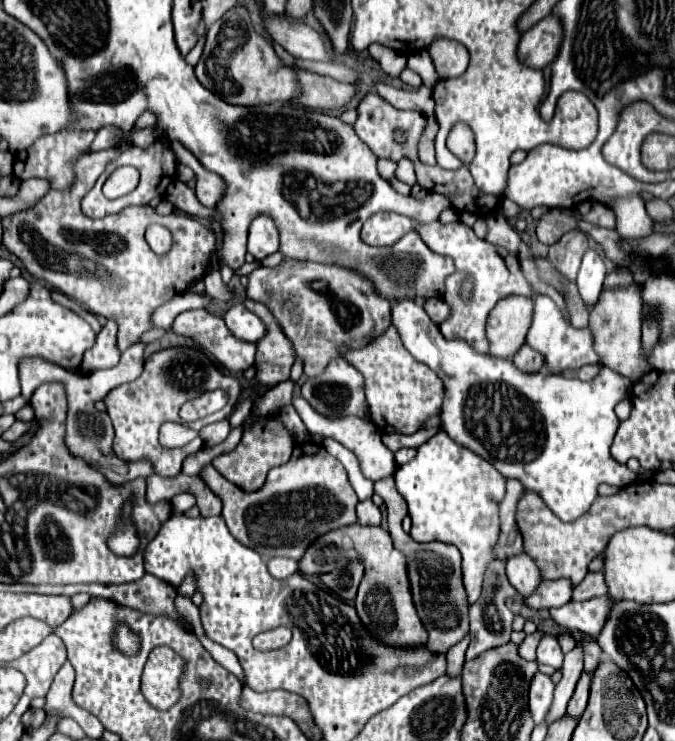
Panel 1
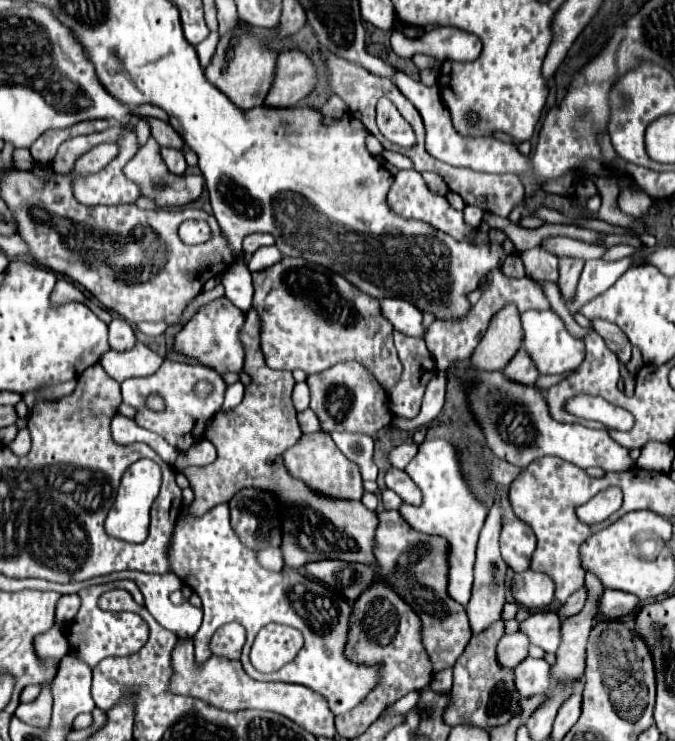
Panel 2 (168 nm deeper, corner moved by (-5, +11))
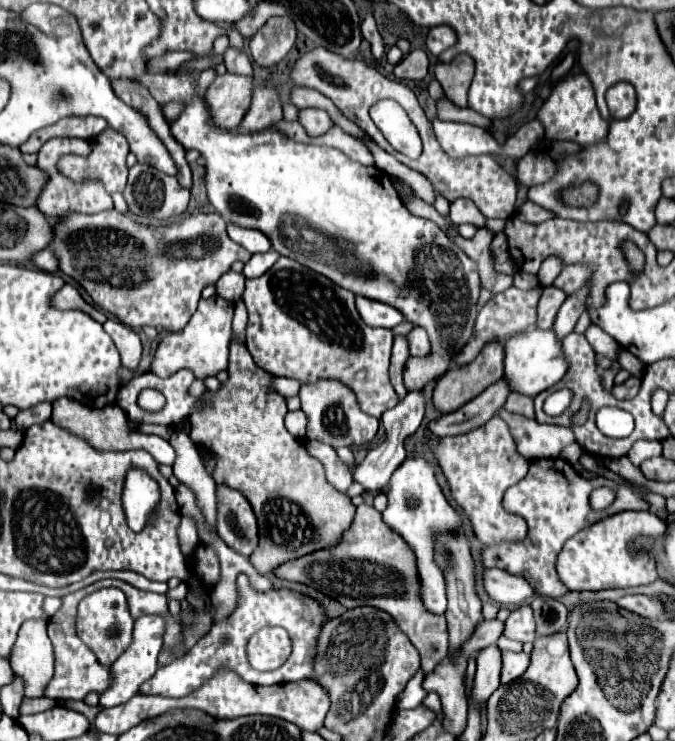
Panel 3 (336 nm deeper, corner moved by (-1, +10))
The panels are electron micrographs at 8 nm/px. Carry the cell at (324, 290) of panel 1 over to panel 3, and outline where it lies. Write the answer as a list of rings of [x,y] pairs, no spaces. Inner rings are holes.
[[[282,256],[260,278],[246,280],[242,294],[248,308],[246,346],[254,362],[270,374],[296,378],[300,384],[324,376],[348,382],[360,408],[380,418],[384,410],[398,404],[388,376],[394,334],[386,328],[366,326],[354,298],[350,290],[334,286],[326,276]]]

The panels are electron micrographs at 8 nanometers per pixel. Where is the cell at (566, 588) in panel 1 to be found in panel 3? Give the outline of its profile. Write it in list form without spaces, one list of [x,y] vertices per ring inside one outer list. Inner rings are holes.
[[[490,568],[484,572],[484,588],[488,596],[504,606],[520,606],[534,596],[534,588],[514,574],[500,568]]]

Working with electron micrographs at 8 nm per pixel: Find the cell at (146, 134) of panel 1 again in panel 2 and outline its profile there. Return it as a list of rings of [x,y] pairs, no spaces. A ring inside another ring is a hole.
[[[152,137],[132,157],[132,161],[126,163],[124,173],[126,173],[128,179],[132,179],[134,183],[138,183],[138,187],[142,189],[144,197],[154,199],[156,207],[182,207],[182,205],[198,199],[200,193],[202,193],[202,185],[204,185],[202,175],[174,175],[174,173],[170,173],[168,167],[164,165],[160,153],[158,153],[158,143]]]

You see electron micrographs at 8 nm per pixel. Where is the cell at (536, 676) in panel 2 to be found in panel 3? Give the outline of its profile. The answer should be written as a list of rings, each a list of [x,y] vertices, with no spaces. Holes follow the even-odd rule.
[[[504,652],[502,658],[504,658],[504,662],[502,662],[502,684],[510,684],[510,682],[518,680],[530,666],[530,656],[526,656],[524,652],[520,652],[520,654]]]

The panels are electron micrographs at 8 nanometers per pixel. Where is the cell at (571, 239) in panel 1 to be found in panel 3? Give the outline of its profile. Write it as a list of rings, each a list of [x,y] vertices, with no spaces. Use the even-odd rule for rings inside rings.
[[[546,286],[542,290],[542,296],[540,296],[540,302],[538,302],[538,326],[542,328],[552,328],[554,324],[554,318],[560,310],[560,306],[564,304],[566,300],[566,294],[556,288],[556,286]]]

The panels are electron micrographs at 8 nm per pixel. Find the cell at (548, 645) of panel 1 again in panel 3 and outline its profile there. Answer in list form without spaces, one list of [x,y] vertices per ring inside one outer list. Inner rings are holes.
[[[522,604],[520,608],[512,610],[510,618],[504,624],[506,624],[504,636],[518,640],[518,642],[534,642],[536,640],[536,622],[534,622],[532,608],[528,604]]]

